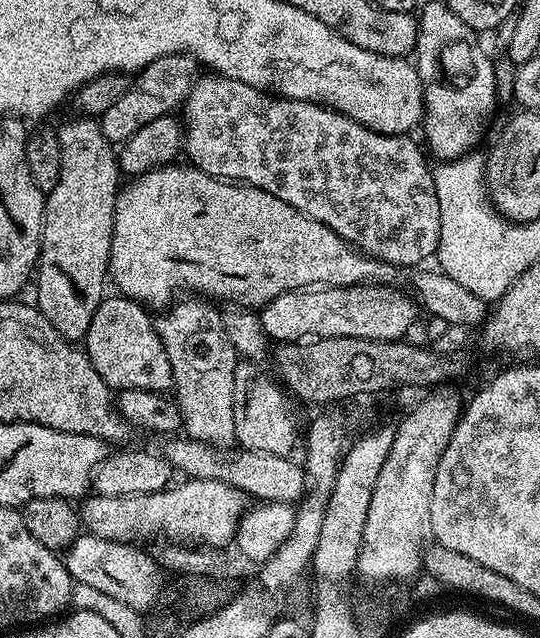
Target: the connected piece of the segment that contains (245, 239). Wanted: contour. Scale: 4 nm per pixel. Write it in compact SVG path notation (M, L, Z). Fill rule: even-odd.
M191 164L180 165L159 166L157 170L151 170L139 175L135 180L129 181L132 183L129 186L127 183L120 193L116 195L112 251L110 252L108 268L111 285L113 282L120 289L117 291L123 297L137 301L145 308L153 308L152 306L164 308L181 292L195 292L205 299L215 300L220 304L235 304L241 308L262 308L270 300L274 300L291 290L316 288L321 284L329 286L366 286L369 284L392 284L397 281L395 279L396 274L398 274L397 267L391 266L389 262L380 262L376 258L370 258L367 254L360 253L355 246L351 246L349 242L342 241L335 232L330 228L326 228L326 224L322 224L313 218L307 218L302 212L298 212L293 206L286 204L286 200L278 200L278 196L274 196L262 188L254 188L235 180L215 178Z

